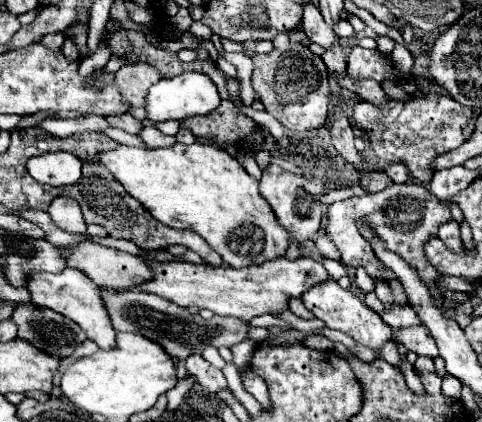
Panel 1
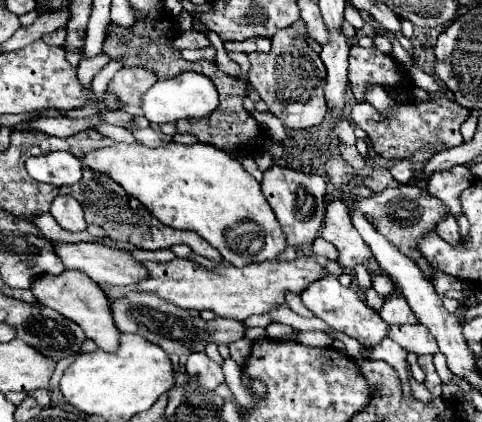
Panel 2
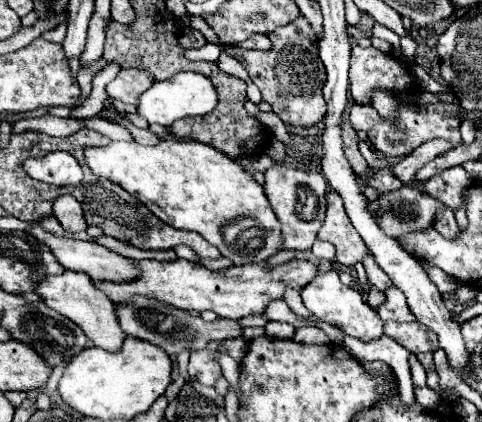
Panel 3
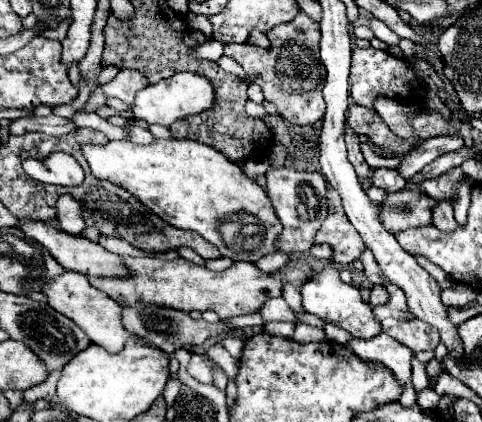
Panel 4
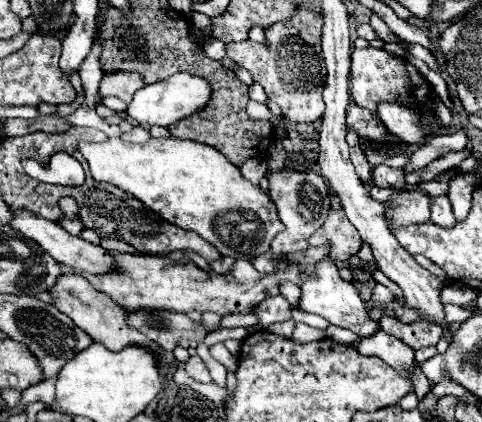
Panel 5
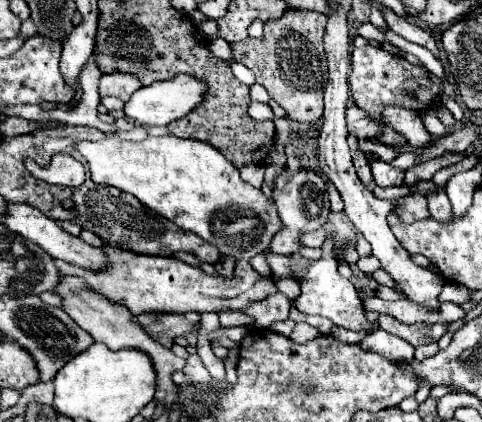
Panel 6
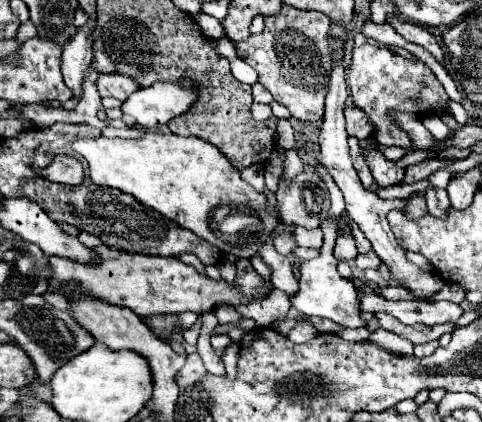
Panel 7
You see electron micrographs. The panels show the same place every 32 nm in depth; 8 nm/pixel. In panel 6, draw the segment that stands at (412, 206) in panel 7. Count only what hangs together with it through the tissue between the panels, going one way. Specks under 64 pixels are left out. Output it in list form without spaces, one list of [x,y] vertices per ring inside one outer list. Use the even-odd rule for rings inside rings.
[[[418,190],[410,192],[408,196],[398,198],[398,204],[396,204],[396,208],[392,212],[404,224],[410,224],[410,222],[416,222],[416,220],[424,220],[424,218],[430,216],[430,212],[428,212],[428,200]]]

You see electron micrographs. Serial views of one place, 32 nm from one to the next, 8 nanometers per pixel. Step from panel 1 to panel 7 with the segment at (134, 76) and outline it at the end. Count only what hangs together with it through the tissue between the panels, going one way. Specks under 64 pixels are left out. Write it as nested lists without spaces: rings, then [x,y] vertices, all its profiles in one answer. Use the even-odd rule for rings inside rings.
[[[114,74],[114,76],[100,76],[98,78],[98,92],[100,96],[114,96],[118,100],[128,100],[128,96],[132,92],[136,92],[140,86],[134,78],[130,76],[122,76],[122,74]]]

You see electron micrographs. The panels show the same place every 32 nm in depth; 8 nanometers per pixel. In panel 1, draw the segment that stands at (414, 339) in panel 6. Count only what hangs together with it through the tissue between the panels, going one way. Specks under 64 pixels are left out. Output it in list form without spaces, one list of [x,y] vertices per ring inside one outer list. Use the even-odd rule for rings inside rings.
[[[414,326],[414,328],[400,328],[394,330],[392,334],[400,344],[404,344],[408,350],[420,354],[420,356],[428,356],[428,358],[436,358],[438,356],[438,346],[432,338],[432,334],[428,332],[426,326]]]

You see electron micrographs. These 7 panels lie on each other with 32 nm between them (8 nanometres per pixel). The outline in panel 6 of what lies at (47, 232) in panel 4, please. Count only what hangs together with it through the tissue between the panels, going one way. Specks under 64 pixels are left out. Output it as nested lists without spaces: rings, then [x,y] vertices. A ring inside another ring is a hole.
[[[8,204],[8,214],[6,214],[6,220],[4,224],[20,234],[24,240],[30,240],[34,244],[38,244],[44,252],[48,252],[52,258],[56,260],[64,260],[68,264],[74,264],[78,268],[84,268],[84,270],[92,270],[92,272],[98,272],[98,270],[104,270],[108,266],[108,258],[104,256],[104,250],[102,248],[96,248],[96,246],[90,246],[86,242],[82,242],[78,236],[70,236],[68,232],[64,232],[60,228],[58,222],[50,220],[50,218],[44,218],[42,212],[38,212],[36,208],[28,206],[28,204]]]

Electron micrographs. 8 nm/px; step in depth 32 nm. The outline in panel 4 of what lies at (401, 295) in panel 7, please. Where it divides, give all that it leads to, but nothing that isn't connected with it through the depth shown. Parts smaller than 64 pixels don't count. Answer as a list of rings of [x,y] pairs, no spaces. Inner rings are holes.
[[[374,286],[370,292],[370,306],[378,306],[378,304],[386,304],[388,302],[388,292],[382,286]]]

